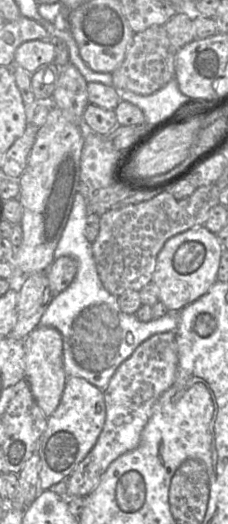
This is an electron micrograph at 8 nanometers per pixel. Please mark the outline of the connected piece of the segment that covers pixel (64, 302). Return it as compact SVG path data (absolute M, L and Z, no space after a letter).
M77 192L67 224L54 252L55 259L61 256L72 257L77 262L77 273L64 291L54 295L39 325L54 327L61 333L63 364L67 376L84 378L104 392L118 367L142 342L158 333L175 332L178 313L167 313L161 318L141 322L135 314L121 311L118 297L109 293L99 278L92 243L85 236L87 215L86 199Z

